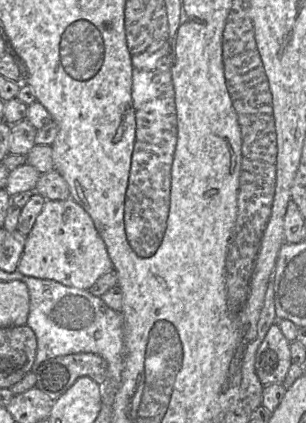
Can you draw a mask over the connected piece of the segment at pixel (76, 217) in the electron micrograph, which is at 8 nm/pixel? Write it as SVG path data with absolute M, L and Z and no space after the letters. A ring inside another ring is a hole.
M72 198L46 200L35 224L26 236L17 270L26 276L57 281L88 290L102 275L114 270L106 245L85 209Z

